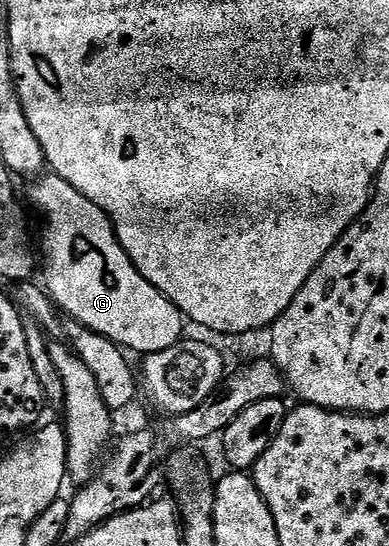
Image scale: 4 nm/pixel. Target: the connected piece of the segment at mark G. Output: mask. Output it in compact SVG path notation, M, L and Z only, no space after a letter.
M46 173L37 180L30 195L46 214L46 283L45 290L55 304L75 323L92 329L118 344L127 352L139 351L145 357L176 345L183 338L182 311L156 285L152 285L136 269L128 253L120 245L110 219L84 193L72 189L59 175Z

